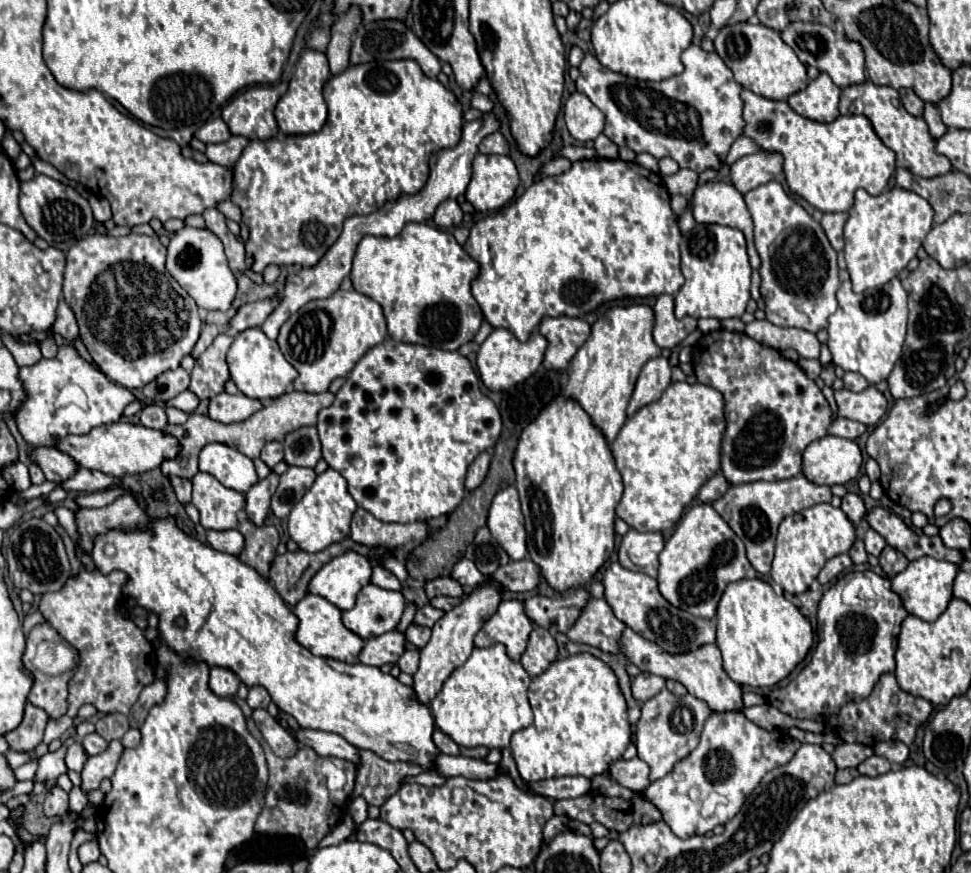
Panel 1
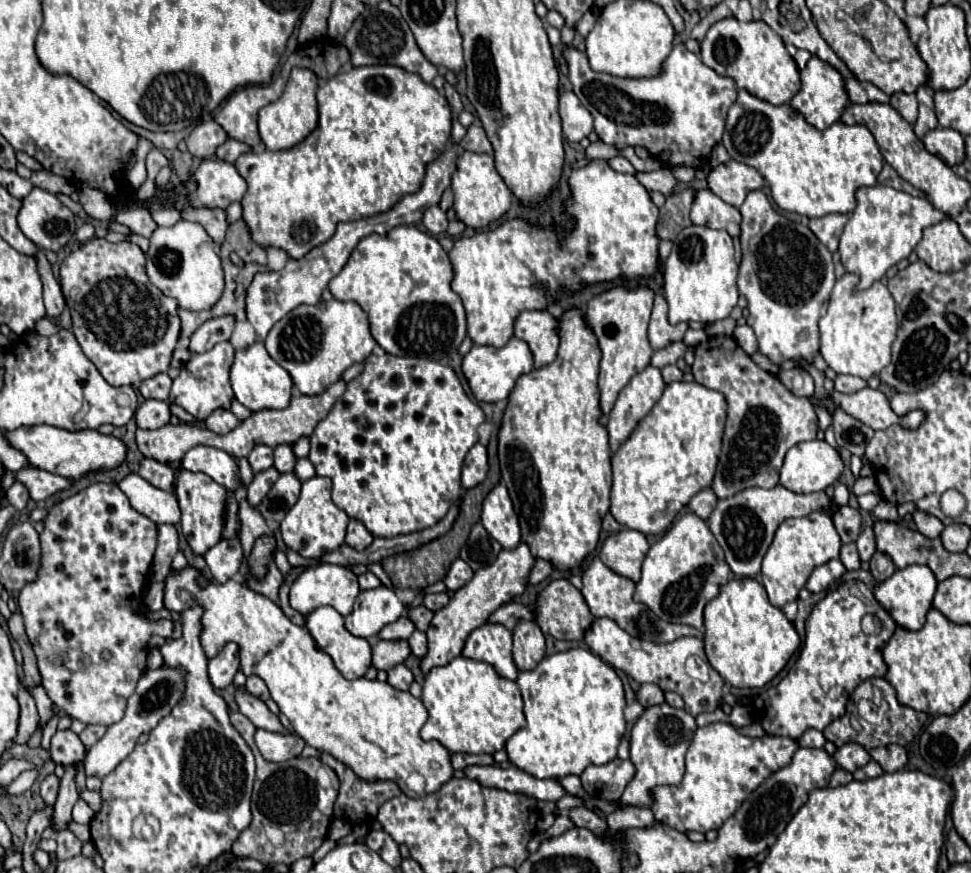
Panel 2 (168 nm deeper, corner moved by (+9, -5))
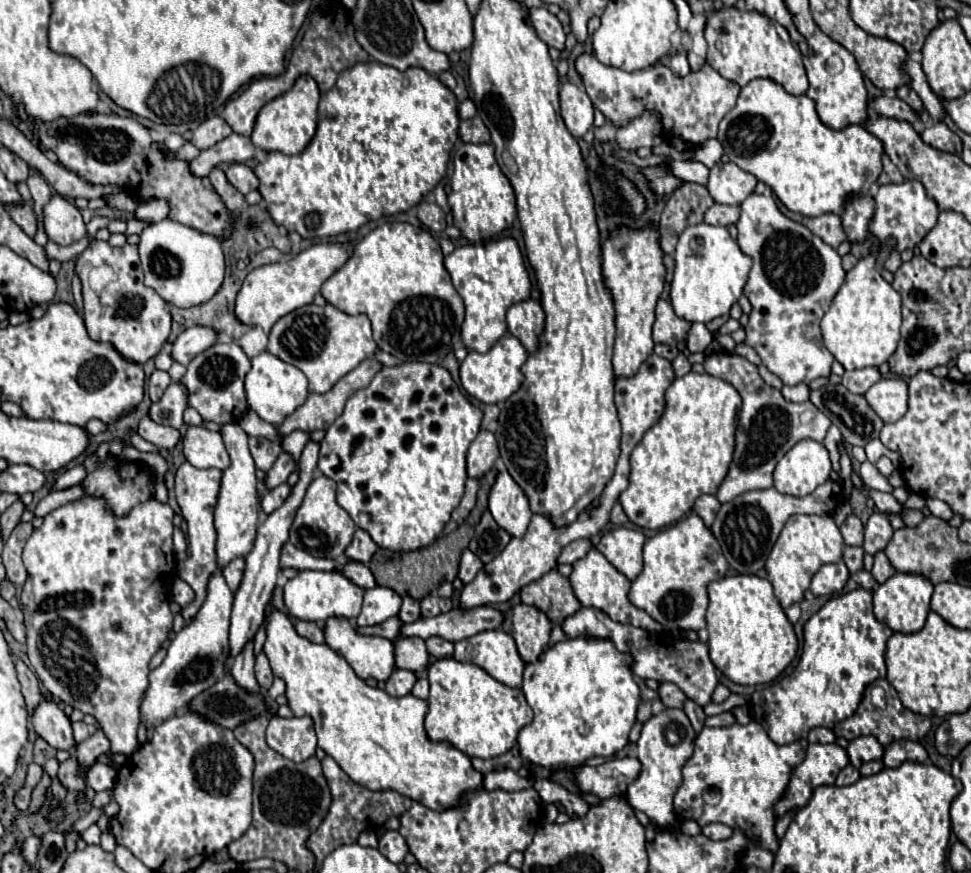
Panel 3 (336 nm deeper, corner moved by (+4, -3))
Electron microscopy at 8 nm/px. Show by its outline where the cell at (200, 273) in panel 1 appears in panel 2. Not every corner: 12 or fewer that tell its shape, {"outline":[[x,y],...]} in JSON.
{"outline":[[180,220],[156,228],[152,284],[180,308],[210,310],[224,270],[208,232]]}

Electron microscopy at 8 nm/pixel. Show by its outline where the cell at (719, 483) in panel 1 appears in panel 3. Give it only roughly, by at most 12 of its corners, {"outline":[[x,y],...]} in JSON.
{"outline":[[703,494],[693,512],[711,528],[721,504],[715,496]]}

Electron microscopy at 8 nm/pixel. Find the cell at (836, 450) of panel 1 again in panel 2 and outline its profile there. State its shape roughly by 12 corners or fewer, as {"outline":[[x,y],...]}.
{"outline":[[826,440],[788,450],[780,484],[824,490],[844,462]]}

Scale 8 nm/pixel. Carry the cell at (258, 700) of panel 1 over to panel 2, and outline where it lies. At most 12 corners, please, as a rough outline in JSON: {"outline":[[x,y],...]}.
{"outline":[[256,676],[246,680],[248,694],[256,698],[270,698],[266,684]]}

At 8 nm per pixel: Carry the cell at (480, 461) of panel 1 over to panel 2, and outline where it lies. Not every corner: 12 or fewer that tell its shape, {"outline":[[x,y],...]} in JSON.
{"outline":[[476,444],[462,468],[462,486],[474,488],[486,478],[486,448]]}

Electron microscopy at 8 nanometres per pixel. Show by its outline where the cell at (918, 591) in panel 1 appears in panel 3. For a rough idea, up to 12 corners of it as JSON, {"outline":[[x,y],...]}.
{"outline":[[897,572],[873,590],[873,612],[893,632],[919,632],[933,584]]}

